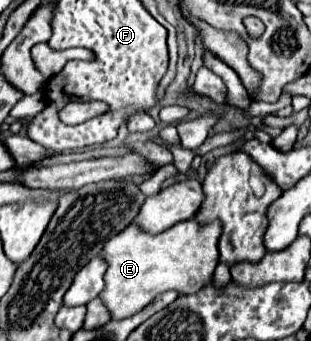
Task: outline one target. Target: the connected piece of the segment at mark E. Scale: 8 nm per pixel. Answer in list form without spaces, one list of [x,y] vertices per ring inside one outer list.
[[[187,219],[157,235],[145,233],[139,229],[139,225],[133,223],[109,239],[101,253],[109,269],[105,273],[105,289],[99,297],[111,311],[111,319],[125,319],[135,315],[159,293],[195,293],[205,283],[209,283],[219,261],[219,237],[221,225],[217,225],[217,221],[213,221],[213,225],[197,225],[195,219]]]

